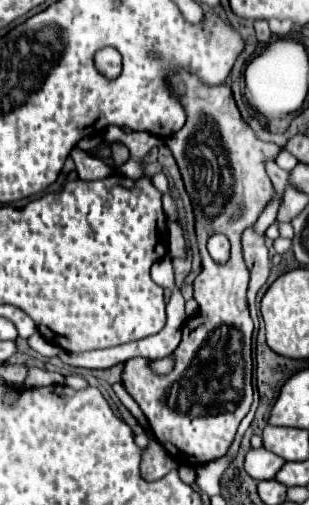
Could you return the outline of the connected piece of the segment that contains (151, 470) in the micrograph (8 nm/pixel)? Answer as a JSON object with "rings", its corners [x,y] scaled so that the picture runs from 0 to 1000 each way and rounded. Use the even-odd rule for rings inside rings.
{"rings":[[[492,871],[492,879],[479,879],[472,903],[460,911],[460,943],[472,950],[511,950],[511,947],[537,943],[563,927],[576,927],[576,919],[537,899],[524,879],[511,883],[505,871]]]}

